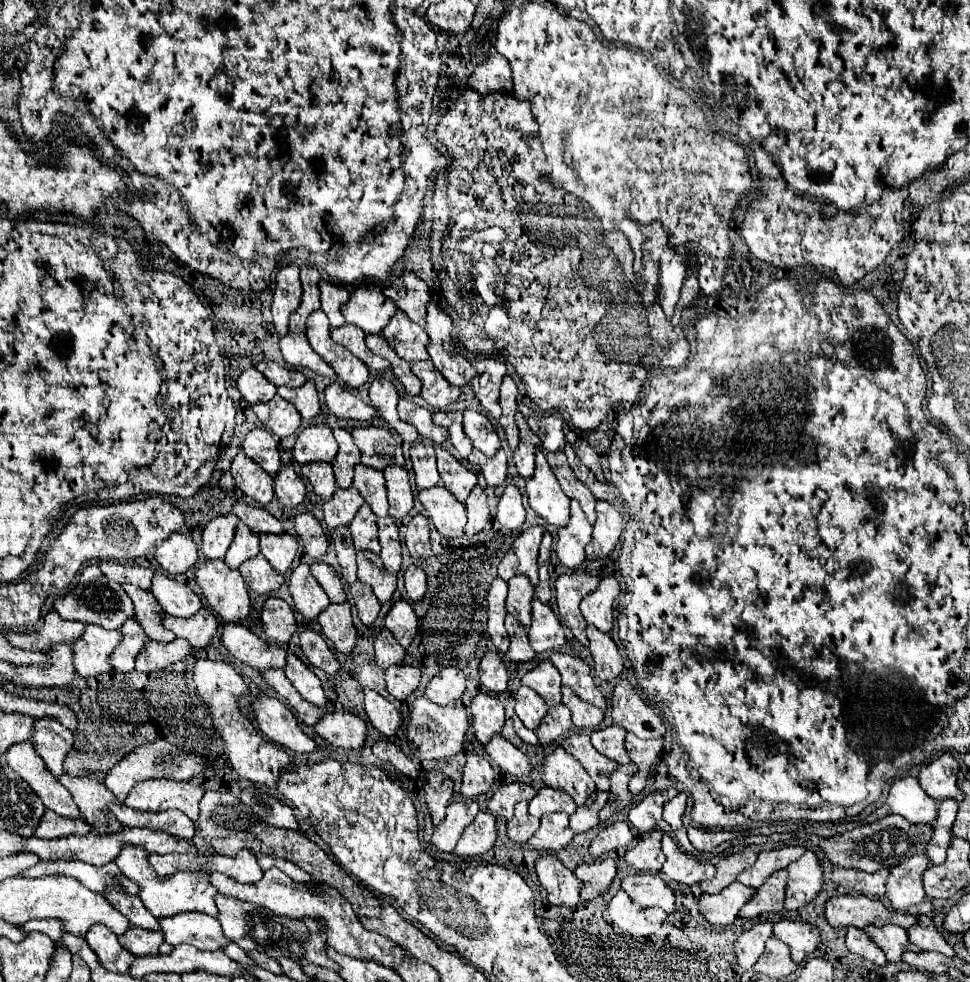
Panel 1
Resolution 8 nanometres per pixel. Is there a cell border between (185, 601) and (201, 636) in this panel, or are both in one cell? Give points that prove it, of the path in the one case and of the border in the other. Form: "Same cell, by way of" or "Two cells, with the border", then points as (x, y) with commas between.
Two cells, with the border (166, 615), (181, 618), (191, 617), (193, 616), (193, 614), (196, 614), (199, 610), (202, 610), (206, 605)

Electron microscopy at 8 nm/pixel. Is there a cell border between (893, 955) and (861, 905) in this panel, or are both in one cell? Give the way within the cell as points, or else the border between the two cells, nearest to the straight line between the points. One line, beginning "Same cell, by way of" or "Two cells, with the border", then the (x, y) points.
Two cells, with the border (863, 929), (865, 926), (869, 926), (869, 924), (875, 925), (877, 928), (885, 927), (887, 924), (896, 924), (907, 930)

